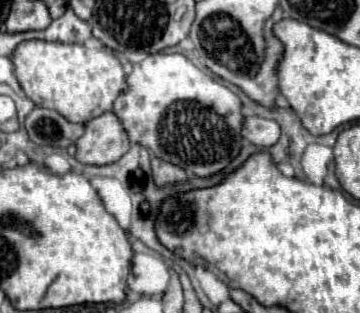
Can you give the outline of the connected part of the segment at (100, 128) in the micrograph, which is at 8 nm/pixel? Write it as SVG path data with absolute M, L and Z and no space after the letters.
M106 112L86 122L84 134L76 142L76 160L82 164L114 164L130 148L130 140L118 118Z

